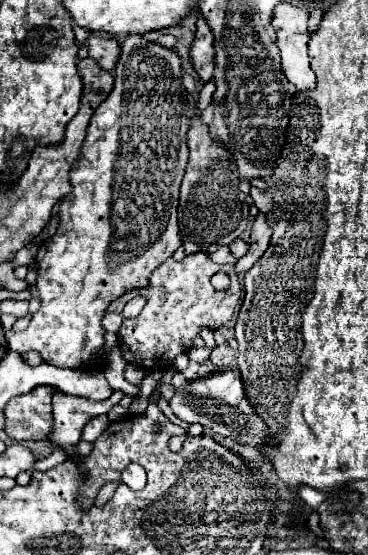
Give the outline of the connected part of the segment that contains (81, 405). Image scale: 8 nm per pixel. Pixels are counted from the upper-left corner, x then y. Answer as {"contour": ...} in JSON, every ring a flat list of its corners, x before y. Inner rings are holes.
{"contour":[[60,390,54,392,52,398,52,416,54,416,54,430,48,438,52,448,62,450,68,458,76,460,80,458,80,454,76,452,76,446,80,442,82,430,88,424,88,420,92,420,94,416,106,414,113,406,118,404,124,393,115,390,110,400,106,402,94,402,88,398,80,398,80,396,70,396,64,394]]}

